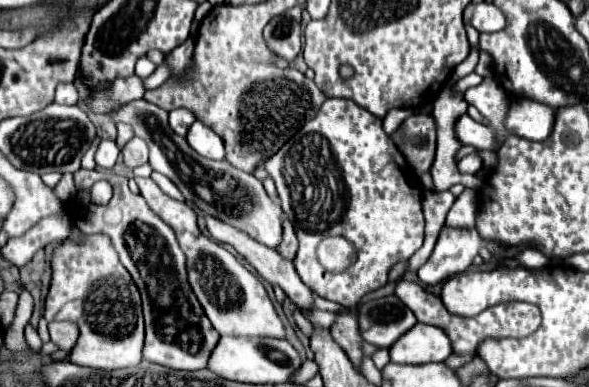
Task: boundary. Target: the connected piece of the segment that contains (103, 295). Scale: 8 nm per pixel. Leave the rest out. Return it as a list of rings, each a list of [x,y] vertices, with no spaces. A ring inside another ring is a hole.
[[[83,234],[81,242],[63,240],[53,250],[51,286],[43,318],[71,320],[79,326],[79,340],[71,350],[71,362],[89,368],[117,370],[137,366],[143,350],[141,296],[125,266],[119,262],[111,240],[103,234]]]

